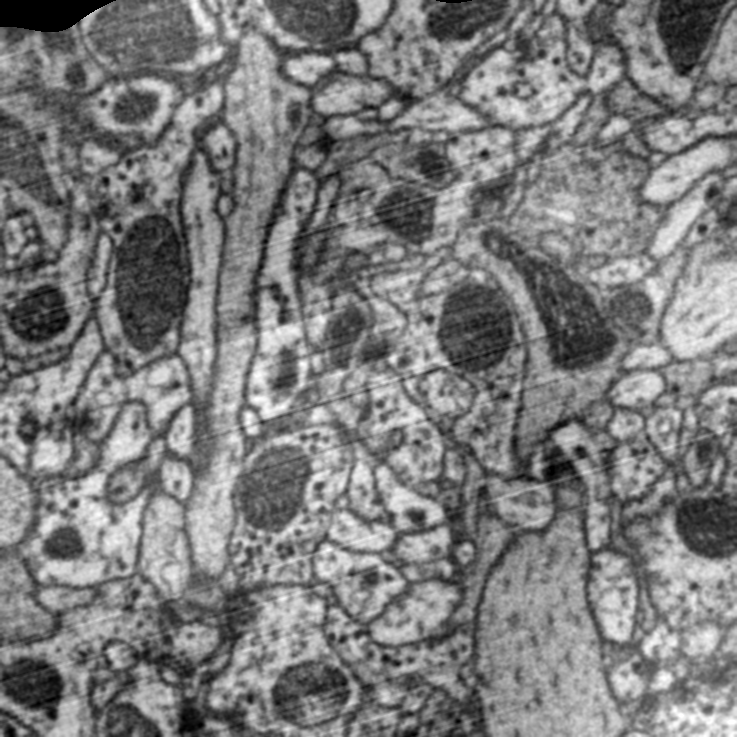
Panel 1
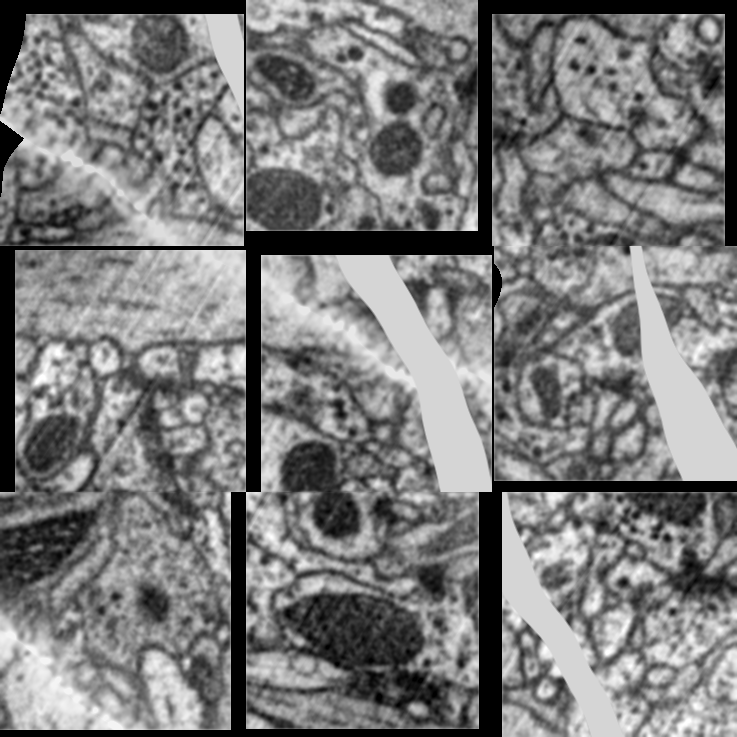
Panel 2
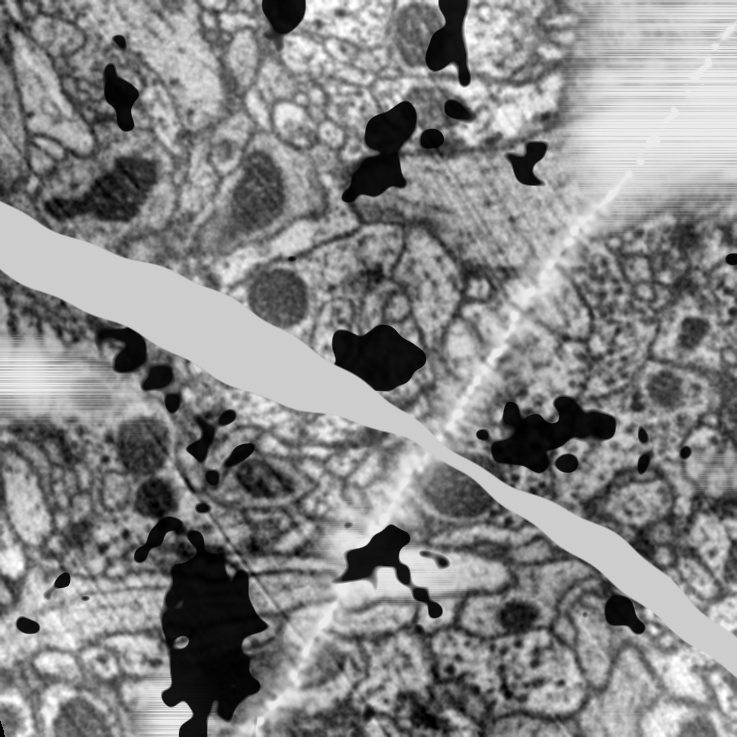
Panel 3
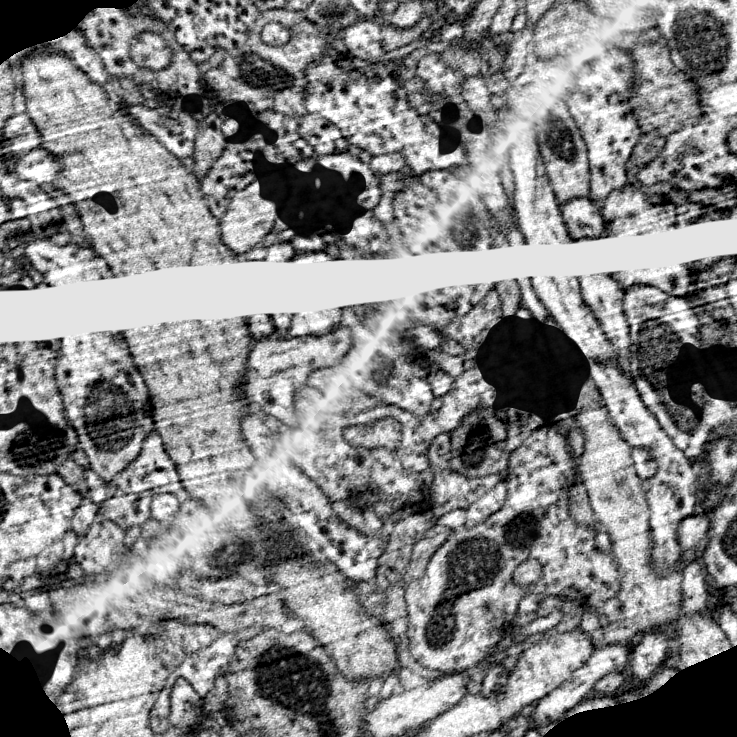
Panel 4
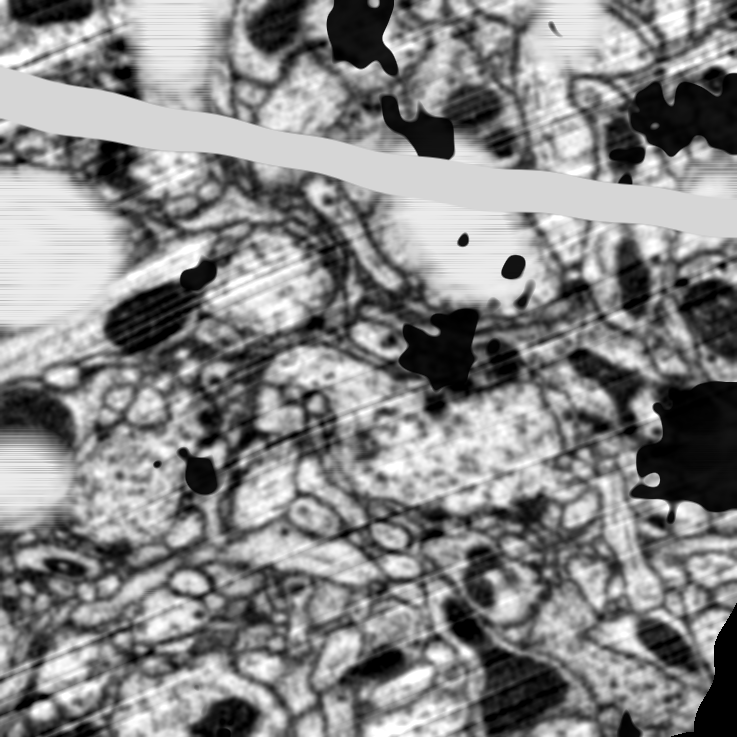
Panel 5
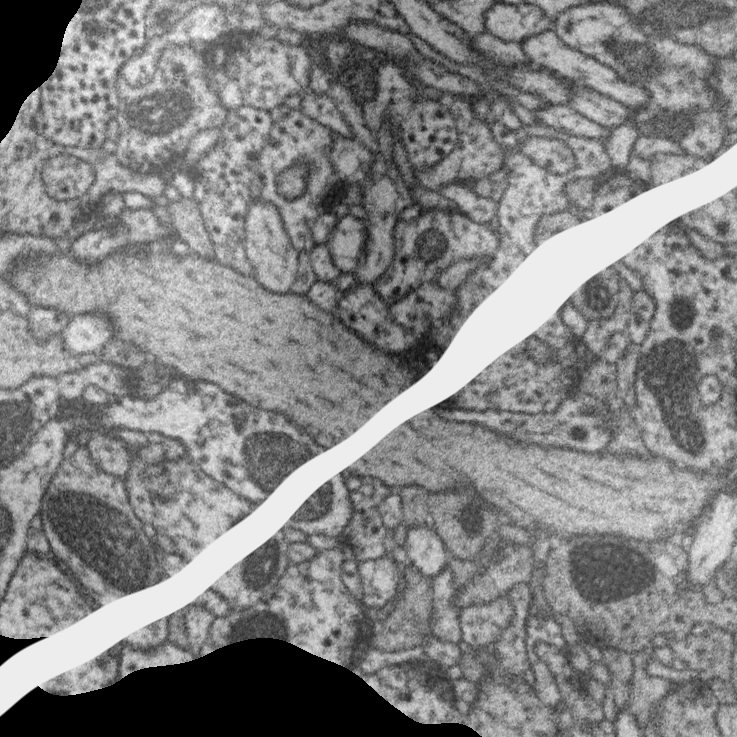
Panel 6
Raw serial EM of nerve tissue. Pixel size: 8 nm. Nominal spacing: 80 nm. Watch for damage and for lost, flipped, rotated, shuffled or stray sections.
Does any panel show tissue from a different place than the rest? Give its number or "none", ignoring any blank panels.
5

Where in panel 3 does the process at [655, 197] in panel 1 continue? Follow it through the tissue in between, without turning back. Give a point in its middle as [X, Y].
[47, 111]

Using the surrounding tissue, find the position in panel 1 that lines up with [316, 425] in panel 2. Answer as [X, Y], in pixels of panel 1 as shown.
[666, 524]

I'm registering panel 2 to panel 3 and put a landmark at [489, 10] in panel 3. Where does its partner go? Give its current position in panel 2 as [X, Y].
[234, 471]

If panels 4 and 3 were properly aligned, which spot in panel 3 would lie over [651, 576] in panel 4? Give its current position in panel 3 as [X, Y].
[71, 615]

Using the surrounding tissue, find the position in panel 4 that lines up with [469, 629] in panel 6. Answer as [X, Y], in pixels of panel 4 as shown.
[145, 626]

